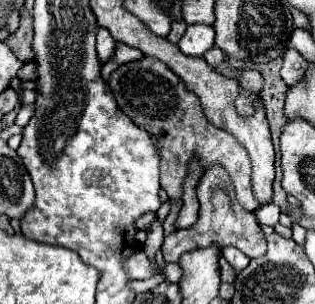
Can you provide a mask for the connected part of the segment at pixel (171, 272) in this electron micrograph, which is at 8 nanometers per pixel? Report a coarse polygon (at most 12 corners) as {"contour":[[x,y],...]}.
{"contour":[[180,263],[166,265],[164,275],[172,283],[184,277]]}

